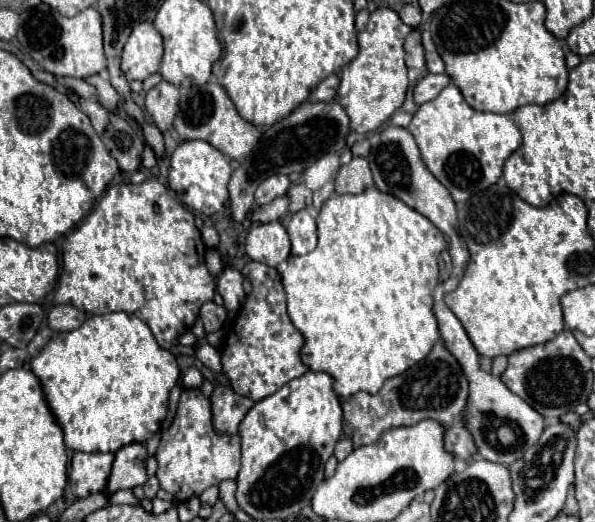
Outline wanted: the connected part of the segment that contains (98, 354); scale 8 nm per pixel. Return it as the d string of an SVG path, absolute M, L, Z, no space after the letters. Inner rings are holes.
M133 314L91 316L81 328L59 332L31 360L49 410L63 430L65 444L81 452L117 452L131 442L147 442L161 426L169 390L179 380L175 356L163 350L149 326Z

